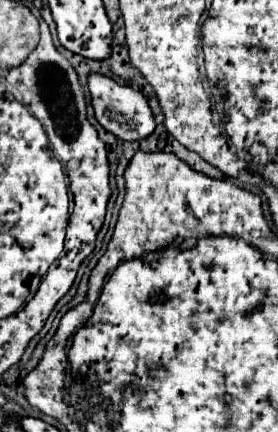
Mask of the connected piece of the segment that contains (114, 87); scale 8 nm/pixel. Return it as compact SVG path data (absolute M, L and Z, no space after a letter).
M99 73L89 75L89 91L93 97L91 103L95 109L95 117L103 125L105 131L113 133L115 137L119 137L123 141L139 141L139 139L149 137L155 131L155 127L157 127L155 117L151 113L147 99L139 91L129 89L127 85L117 85L113 79L99 75Z

